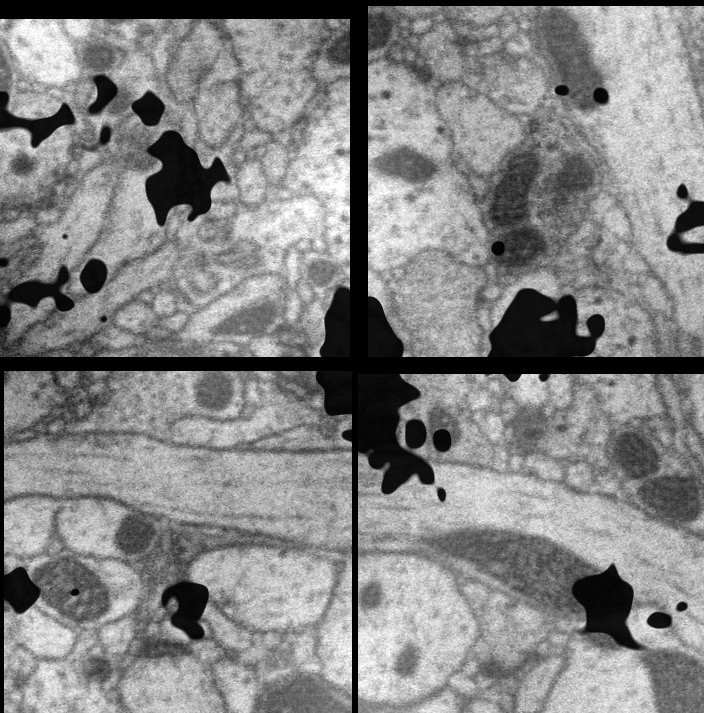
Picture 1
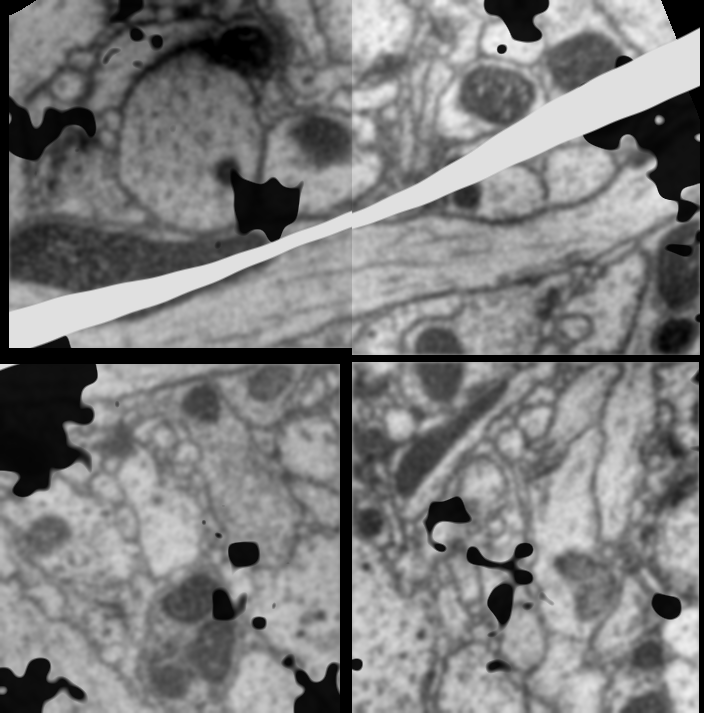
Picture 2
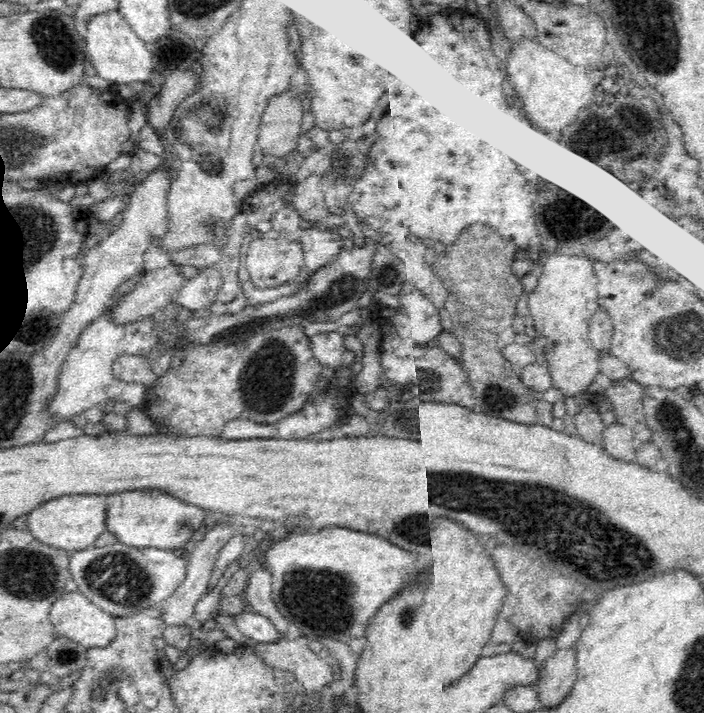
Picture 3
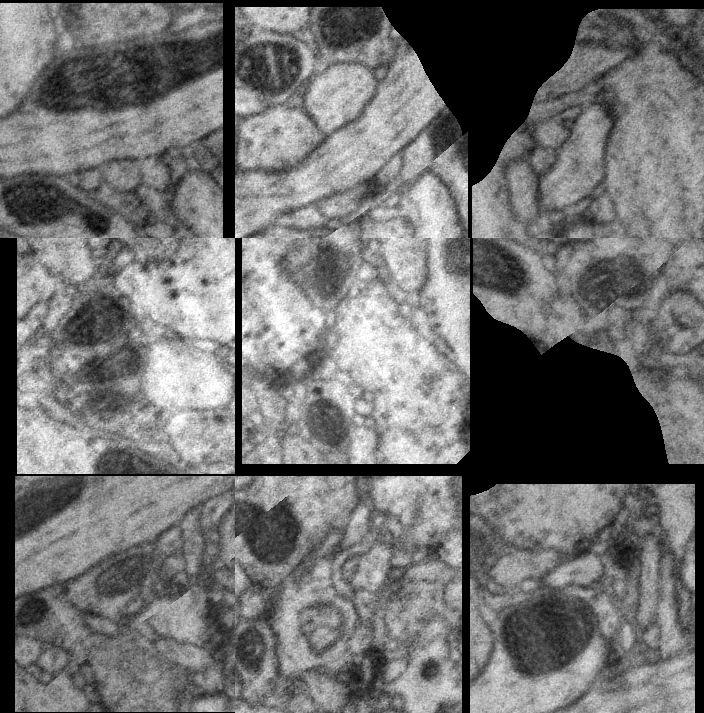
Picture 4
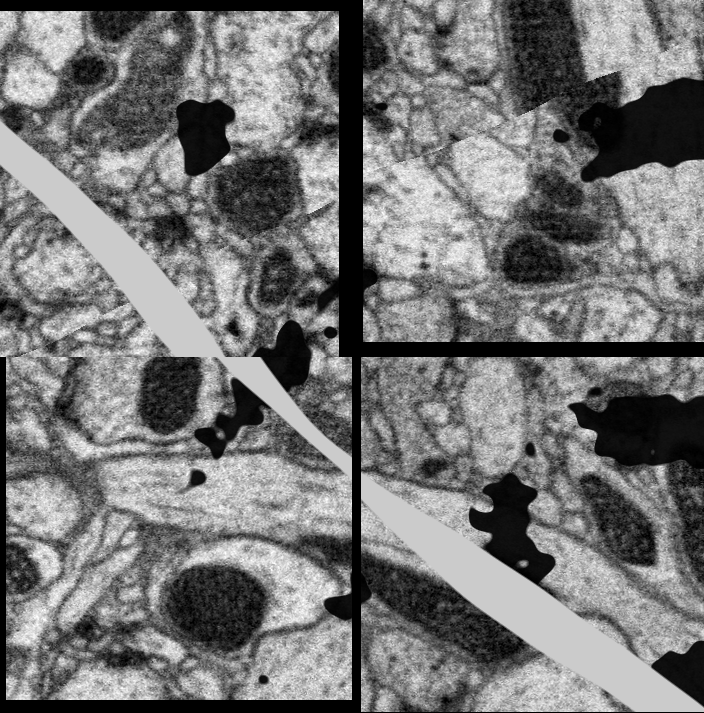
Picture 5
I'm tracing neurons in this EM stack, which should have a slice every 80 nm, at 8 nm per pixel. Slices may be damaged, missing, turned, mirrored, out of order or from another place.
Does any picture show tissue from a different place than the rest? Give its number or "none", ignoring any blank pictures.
none

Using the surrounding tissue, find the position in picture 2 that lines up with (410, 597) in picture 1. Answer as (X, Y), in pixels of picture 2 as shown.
(192, 194)

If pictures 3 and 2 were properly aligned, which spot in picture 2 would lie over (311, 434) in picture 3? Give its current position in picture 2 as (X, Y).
(379, 316)

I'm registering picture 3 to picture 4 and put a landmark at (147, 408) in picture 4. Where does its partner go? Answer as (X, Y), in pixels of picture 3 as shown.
(601, 88)

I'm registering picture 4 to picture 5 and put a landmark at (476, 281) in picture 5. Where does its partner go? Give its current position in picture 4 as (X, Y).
(122, 276)

